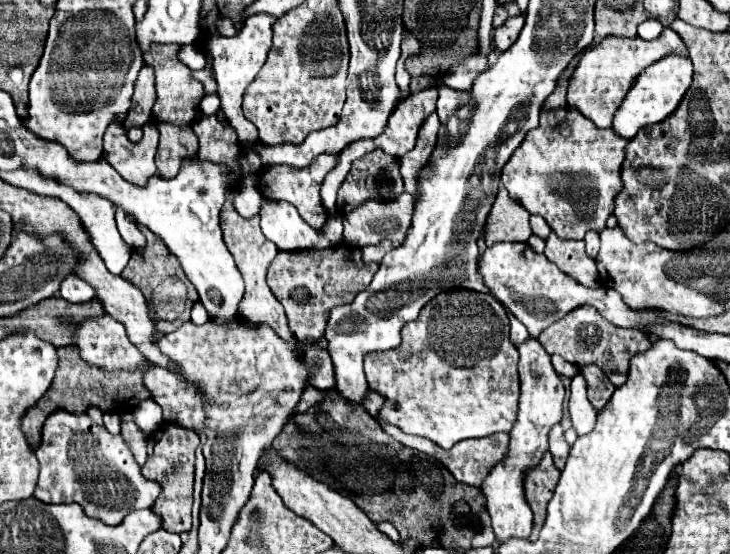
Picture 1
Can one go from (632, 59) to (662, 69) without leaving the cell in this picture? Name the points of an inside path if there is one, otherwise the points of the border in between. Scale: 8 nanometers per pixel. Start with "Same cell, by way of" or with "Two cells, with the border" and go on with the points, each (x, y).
Two cells, with the border (630, 88), (638, 73), (641, 73), (642, 69), (645, 69), (649, 64), (653, 64), (654, 61), (660, 60), (670, 53), (687, 56)

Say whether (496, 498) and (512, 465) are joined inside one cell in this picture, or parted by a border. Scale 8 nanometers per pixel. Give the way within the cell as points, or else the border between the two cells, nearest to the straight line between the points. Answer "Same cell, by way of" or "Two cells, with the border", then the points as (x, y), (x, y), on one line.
Same cell, by way of (501, 485)

